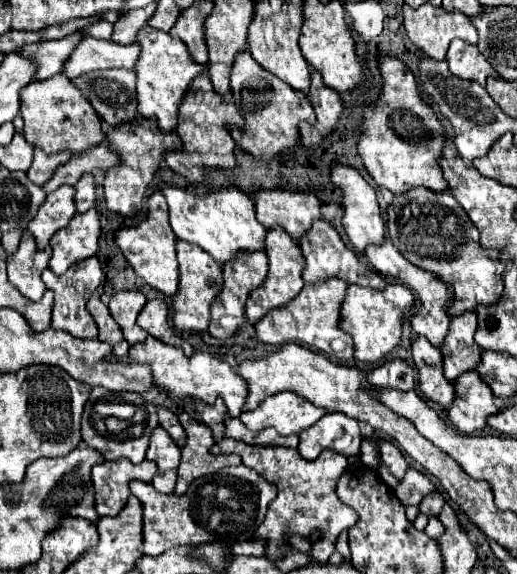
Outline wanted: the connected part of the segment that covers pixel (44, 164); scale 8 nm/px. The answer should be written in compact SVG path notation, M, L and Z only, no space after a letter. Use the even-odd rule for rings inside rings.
M34 149L34 161L32 161L30 169L26 171L26 175L36 185L44 185L52 177L54 169L58 165L66 163L70 157L72 157L72 153L52 153L52 155L48 155L48 153L42 153L42 149Z

